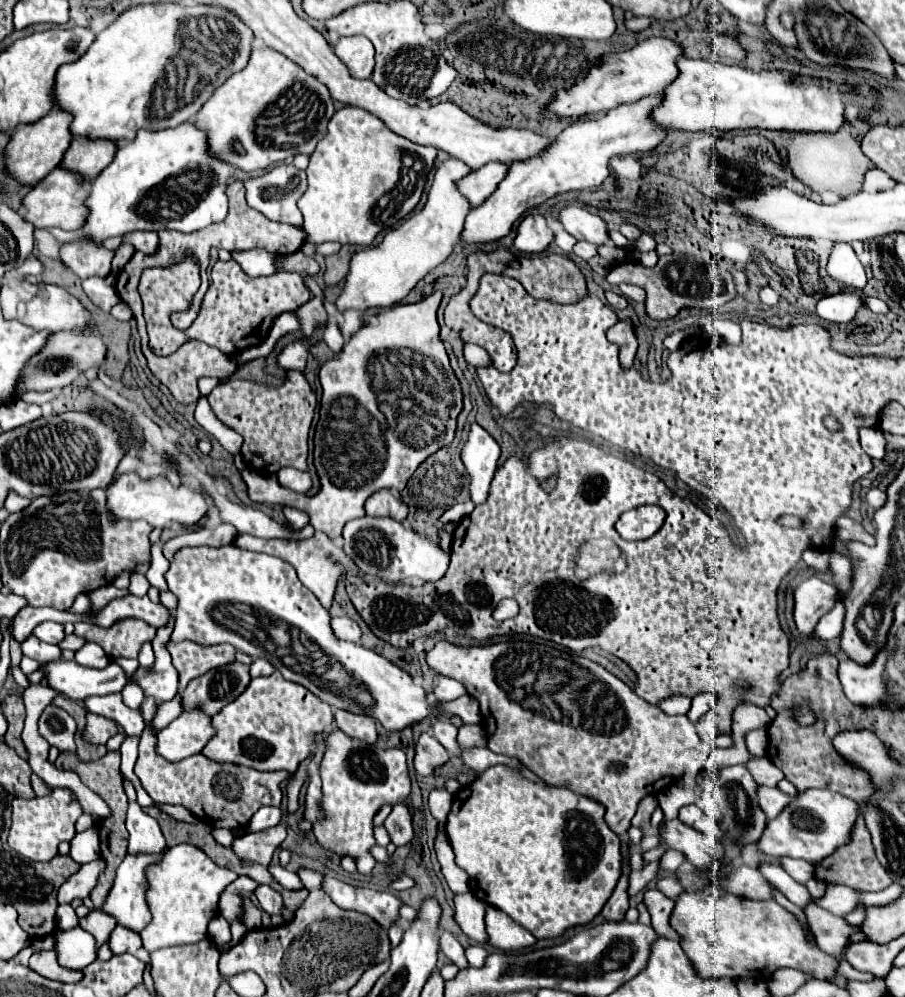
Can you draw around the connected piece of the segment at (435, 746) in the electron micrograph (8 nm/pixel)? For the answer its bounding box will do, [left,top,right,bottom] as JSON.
[415,733,451,775]

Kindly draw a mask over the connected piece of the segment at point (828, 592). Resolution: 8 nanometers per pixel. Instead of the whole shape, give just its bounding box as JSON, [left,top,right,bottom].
[795,577,837,635]

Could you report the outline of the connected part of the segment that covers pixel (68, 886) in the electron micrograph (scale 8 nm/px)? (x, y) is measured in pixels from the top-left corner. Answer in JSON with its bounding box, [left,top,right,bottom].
[57,859,105,903]

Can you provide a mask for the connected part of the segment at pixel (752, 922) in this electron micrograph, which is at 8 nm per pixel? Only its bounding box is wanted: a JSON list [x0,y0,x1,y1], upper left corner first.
[671,891,839,981]

